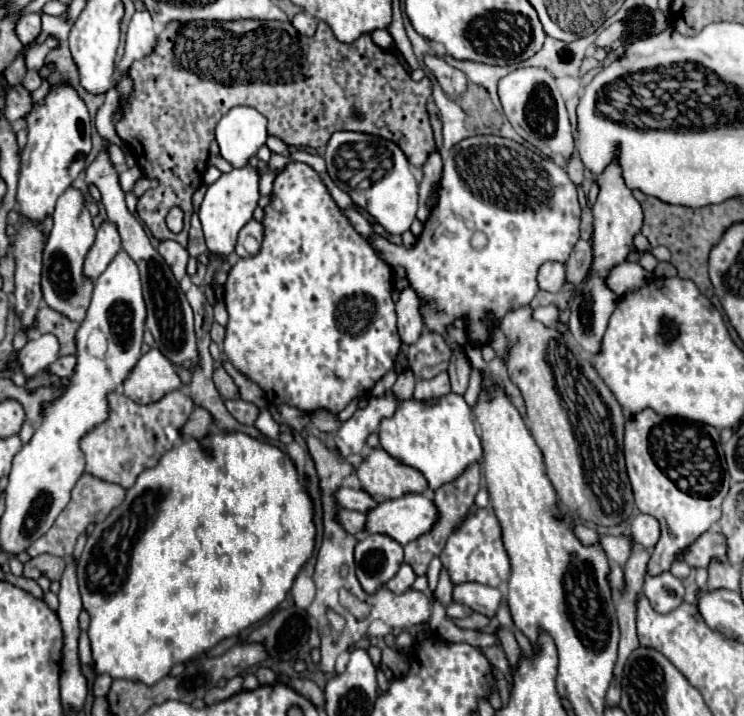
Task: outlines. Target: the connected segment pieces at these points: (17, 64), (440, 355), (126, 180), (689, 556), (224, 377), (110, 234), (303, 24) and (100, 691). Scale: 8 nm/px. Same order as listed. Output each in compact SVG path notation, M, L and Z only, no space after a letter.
M20 54L20 56L14 60L14 66L10 66L10 70L6 70L4 78L6 78L6 82L8 82L10 86L16 86L16 84L22 84L24 74L26 74L26 64L24 64L24 58L22 58L22 54Z
M424 330L420 340L408 346L406 356L412 372L418 378L434 378L448 370L452 352L448 348L448 342L440 334Z
M132 166L132 168L124 170L124 172L120 172L122 190L124 190L124 192L130 192L130 190L134 188L134 184L136 184L140 178L144 178L144 174L142 174L142 170L140 170L138 166Z
M704 532L686 548L686 552L678 554L678 560L686 562L688 566L706 568L710 558L722 558L724 560L724 556L726 556L726 544L722 542L722 534Z
M216 368L212 380L214 380L214 386L216 386L216 390L222 394L224 400L236 400L236 398L238 398L238 388L236 388L236 384L232 382L232 378L226 374L226 370Z
M104 222L98 228L96 242L92 244L90 252L86 254L84 276L88 280L96 280L108 268L108 264L114 260L114 256L118 254L118 250L120 250L118 230L114 230L114 226L110 226L110 222Z
M300 12L300 14L296 14L296 16L292 18L292 26L294 26L300 34L304 34L304 36L312 36L312 34L316 32L318 20L316 20L314 16L310 16L310 14Z
M106 674L102 678L96 678L94 686L92 686L94 696L106 696L110 690L110 684L112 684L112 678L106 678Z

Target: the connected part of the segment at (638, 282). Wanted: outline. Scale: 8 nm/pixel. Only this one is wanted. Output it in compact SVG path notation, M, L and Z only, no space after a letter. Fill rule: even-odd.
M624 262L614 266L608 276L606 276L606 286L616 294L628 294L634 290L640 290L654 274L646 272L640 264L632 264L632 262Z

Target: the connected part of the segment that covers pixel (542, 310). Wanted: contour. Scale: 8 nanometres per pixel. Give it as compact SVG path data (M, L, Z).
M548 304L548 306L540 306L534 310L532 314L536 320L540 320L544 326L548 328L554 328L556 322L558 322L558 316L560 316L560 308L556 304Z

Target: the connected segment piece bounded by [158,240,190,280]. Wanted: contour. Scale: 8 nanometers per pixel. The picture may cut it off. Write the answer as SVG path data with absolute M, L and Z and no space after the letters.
M162 240L158 246L158 252L162 254L162 258L166 260L166 264L172 268L176 280L182 280L186 276L186 262L188 262L188 250L182 248L178 242L174 240Z

